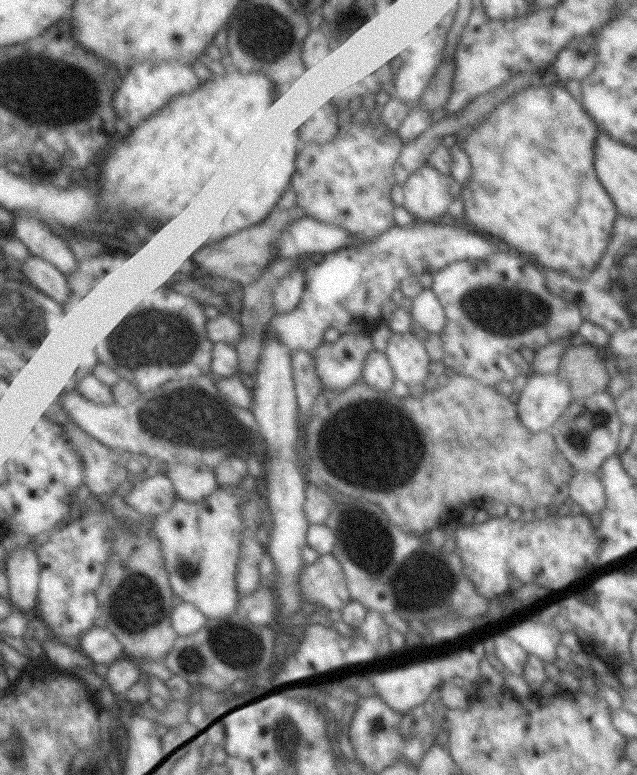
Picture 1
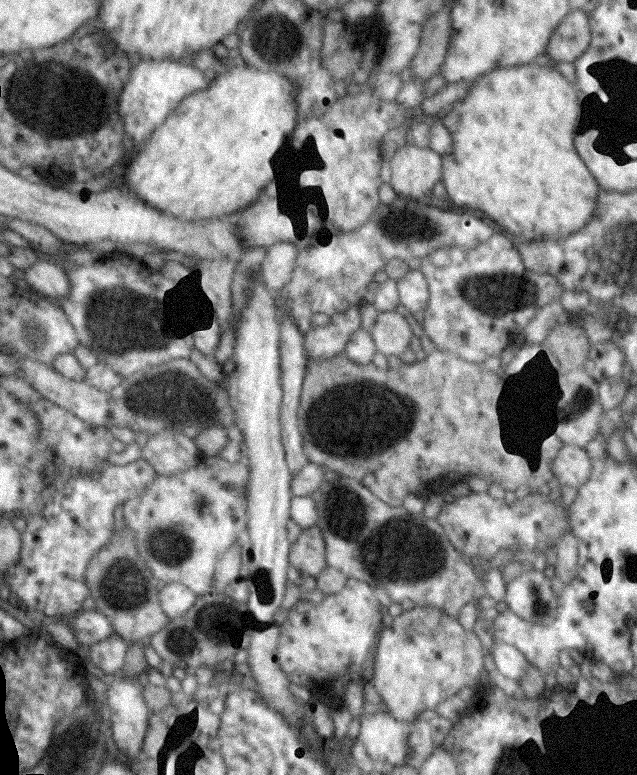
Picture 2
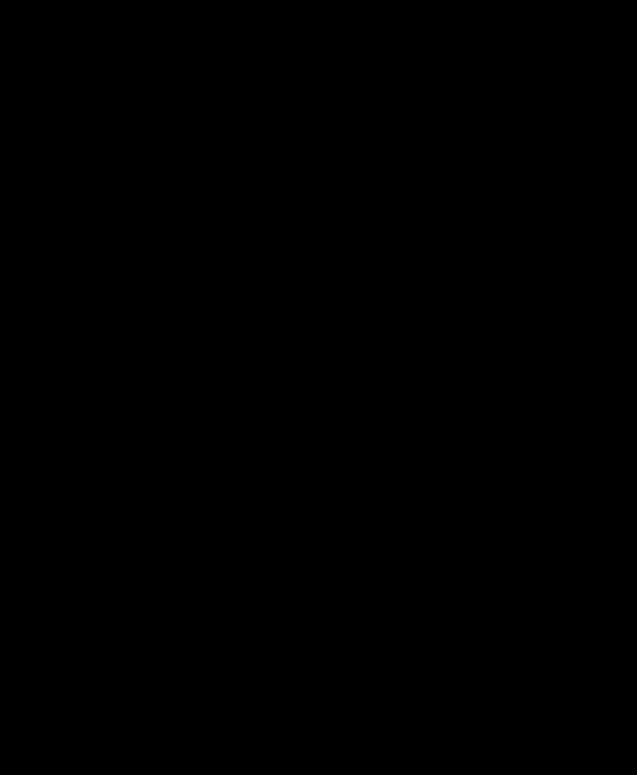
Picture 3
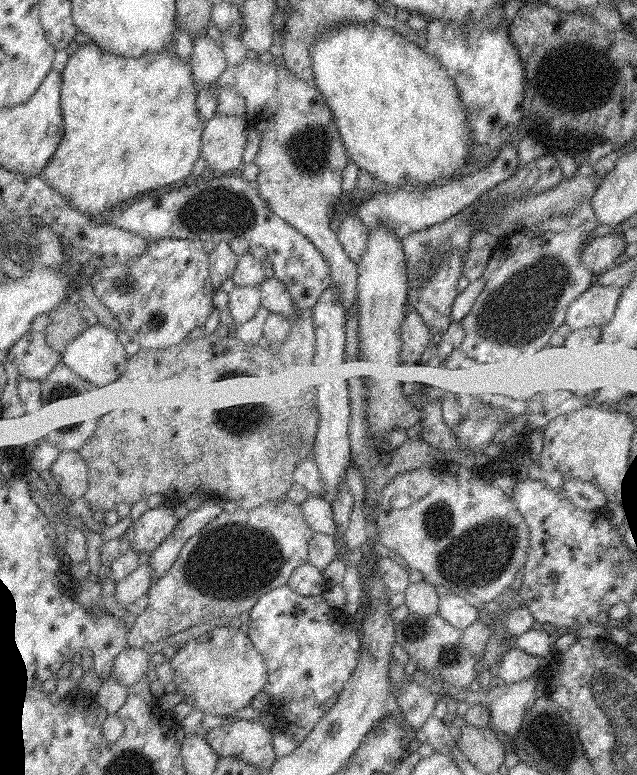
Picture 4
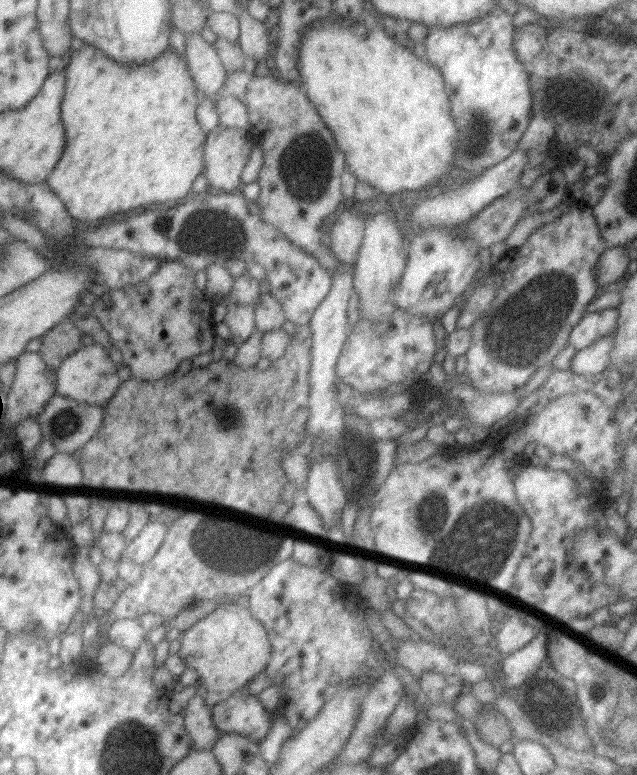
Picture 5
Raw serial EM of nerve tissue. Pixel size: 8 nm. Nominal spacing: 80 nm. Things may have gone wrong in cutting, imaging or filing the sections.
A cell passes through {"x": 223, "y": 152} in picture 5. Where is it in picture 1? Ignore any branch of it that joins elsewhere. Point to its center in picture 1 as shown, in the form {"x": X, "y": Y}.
{"x": 426, "y": 197}

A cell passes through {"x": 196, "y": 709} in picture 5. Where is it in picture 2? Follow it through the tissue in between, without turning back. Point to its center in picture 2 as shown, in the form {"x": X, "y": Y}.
{"x": 437, "y": 771}

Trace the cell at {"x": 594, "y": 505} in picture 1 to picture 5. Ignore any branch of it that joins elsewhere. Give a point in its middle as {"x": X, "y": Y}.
{"x": 64, "y": 475}

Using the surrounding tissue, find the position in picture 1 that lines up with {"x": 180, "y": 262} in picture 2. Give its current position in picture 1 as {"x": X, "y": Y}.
{"x": 194, "y": 279}

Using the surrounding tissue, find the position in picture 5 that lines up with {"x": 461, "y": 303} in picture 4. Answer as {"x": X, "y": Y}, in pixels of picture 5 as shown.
{"x": 460, "y": 315}

